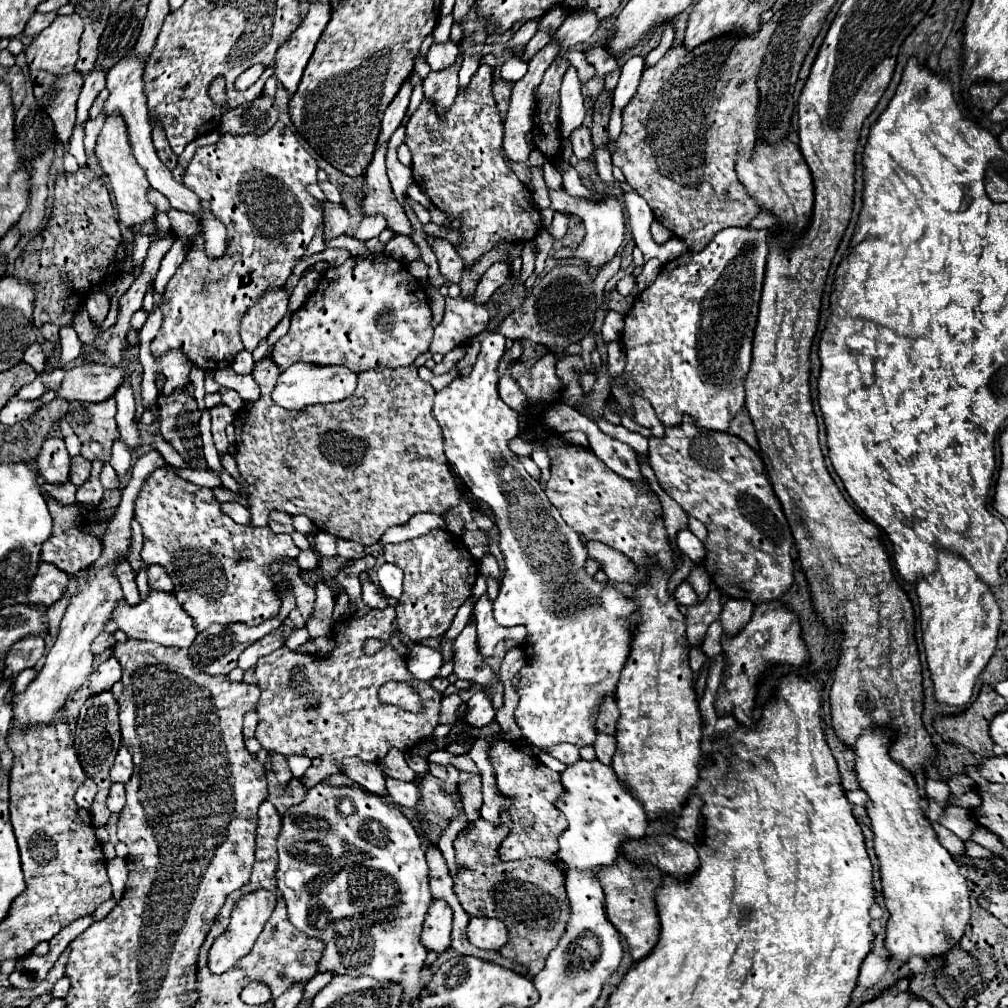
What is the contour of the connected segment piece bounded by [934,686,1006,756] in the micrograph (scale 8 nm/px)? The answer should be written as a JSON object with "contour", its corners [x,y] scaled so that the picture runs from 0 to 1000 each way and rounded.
{"contour":[[[974,681],[970,692],[950,710],[931,710],[927,714],[929,726],[938,736],[954,738],[972,750],[986,750],[986,736],[982,732],[982,714],[994,706],[998,696],[982,681]]]}

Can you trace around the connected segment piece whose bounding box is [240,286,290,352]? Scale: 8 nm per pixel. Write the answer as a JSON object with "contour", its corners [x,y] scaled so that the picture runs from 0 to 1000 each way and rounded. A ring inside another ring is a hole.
{"contour":[[[286,286],[264,288],[238,315],[238,335],[246,349],[250,349],[260,335],[282,315],[286,310]]]}

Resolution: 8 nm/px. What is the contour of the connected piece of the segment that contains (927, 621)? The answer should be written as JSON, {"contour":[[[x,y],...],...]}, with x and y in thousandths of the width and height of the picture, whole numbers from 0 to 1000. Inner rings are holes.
{"contour":[[[933,546],[931,567],[909,579],[913,595],[913,623],[927,679],[927,692],[933,698],[956,702],[964,690],[966,677],[986,649],[992,603],[984,587],[968,573],[966,565],[950,552]]]}

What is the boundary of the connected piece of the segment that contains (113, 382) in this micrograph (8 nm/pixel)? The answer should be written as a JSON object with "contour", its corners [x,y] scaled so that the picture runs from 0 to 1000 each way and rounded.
{"contour":[[[83,357],[79,363],[65,365],[65,373],[56,387],[56,395],[79,397],[79,399],[101,399],[111,393],[111,387],[119,381],[119,369],[105,361]]]}

